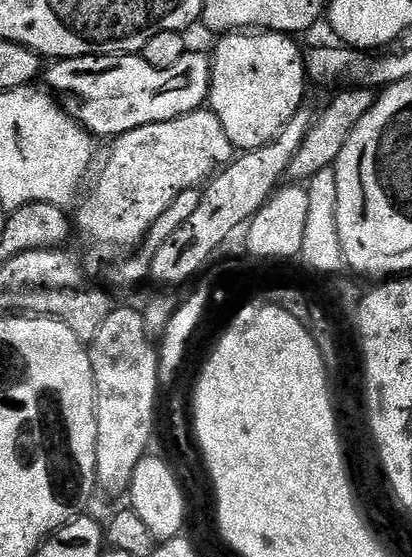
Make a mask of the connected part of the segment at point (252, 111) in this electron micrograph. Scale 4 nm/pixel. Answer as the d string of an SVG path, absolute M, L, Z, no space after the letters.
M264 30L258 31L256 34L225 34L220 37L221 40L217 44L217 49L211 52L211 59L213 62L213 85L209 88L209 99L207 101L208 107L219 118L219 122L223 126L223 130L227 130L227 138L233 144L234 149L250 150L254 148L263 147L277 139L277 136L287 126L287 122L297 111L303 106L301 100L305 96L305 84L307 85L307 77L305 75L305 57L303 55L303 48L296 44L294 37L289 34L282 34L279 32L267 32Z

